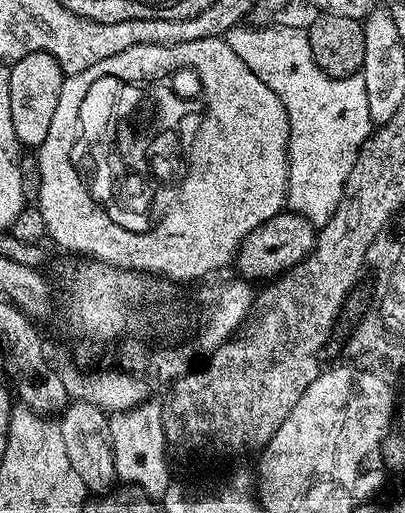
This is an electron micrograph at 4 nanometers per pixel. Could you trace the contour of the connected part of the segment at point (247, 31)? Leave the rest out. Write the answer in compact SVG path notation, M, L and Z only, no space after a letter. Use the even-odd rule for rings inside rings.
M276 21L268 27L253 27L249 25L237 25L222 36L230 45L230 49L234 49L234 53L238 53L238 57L242 57L242 62L250 68L261 81L266 81L266 85L270 85L270 89L274 89L274 93L282 101L282 105L286 109L286 117L288 118L288 197L287 206L293 211L297 211L302 217L306 217L306 221L310 221L312 226L319 229L328 224L330 217L338 209L338 205L344 196L344 186L350 177L350 173L356 164L356 158L360 155L360 147L368 136L374 130L374 124L370 117L370 109L366 101L366 81L363 74L351 75L350 77L342 77L341 79L331 79L327 73L319 67L314 61L314 57L310 53L310 41L308 40L307 30L303 26L291 27L288 23Z

